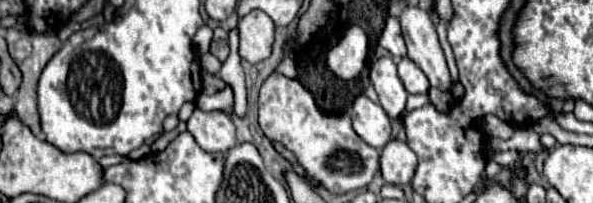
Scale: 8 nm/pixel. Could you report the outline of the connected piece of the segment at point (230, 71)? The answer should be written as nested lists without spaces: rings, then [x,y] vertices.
[[[230,31],[230,55],[220,69],[220,79],[224,79],[224,83],[232,87],[234,111],[236,111],[236,115],[244,117],[244,113],[246,113],[246,85],[244,85],[244,71],[240,65],[240,55],[238,55],[236,31]]]

